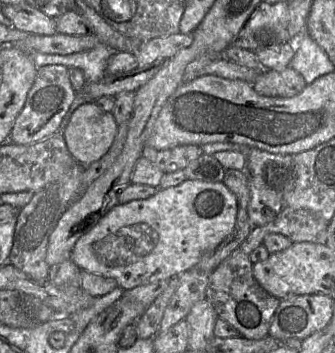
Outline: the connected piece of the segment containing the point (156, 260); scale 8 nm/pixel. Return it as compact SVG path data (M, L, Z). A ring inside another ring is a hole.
M185 179L182 183L168 188L158 188L157 192L146 199L132 200L125 204L117 204L109 210L95 226L81 236L75 243L71 260L81 270L111 277L116 280L123 290L132 289L141 285L169 279L170 277L194 268L202 258L211 253L231 233L235 226L238 212L238 203L235 194L223 182L206 182L198 179Z

